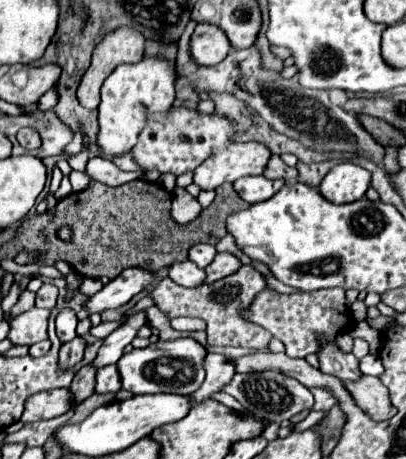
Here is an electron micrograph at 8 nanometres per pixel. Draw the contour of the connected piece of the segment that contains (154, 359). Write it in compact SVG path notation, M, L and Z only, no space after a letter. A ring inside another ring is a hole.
M179 338L173 342L155 342L149 348L133 350L123 354L117 360L117 370L121 376L121 388L137 394L159 394L159 392L177 392L191 396L205 380L203 358L207 350L193 338Z

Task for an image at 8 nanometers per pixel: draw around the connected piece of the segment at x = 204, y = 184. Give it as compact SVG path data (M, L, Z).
M233 142L227 148L217 148L213 156L209 156L199 168L195 168L195 184L201 186L201 190L215 190L217 186L225 182L235 182L243 176L255 176L263 174L267 168L267 162L271 158L271 150L265 144L259 142Z

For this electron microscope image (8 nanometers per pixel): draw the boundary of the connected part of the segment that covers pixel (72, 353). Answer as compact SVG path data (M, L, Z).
M79 336L75 340L63 344L61 350L59 350L59 368L69 370L77 362L81 362L83 360L83 350L85 350L85 342Z

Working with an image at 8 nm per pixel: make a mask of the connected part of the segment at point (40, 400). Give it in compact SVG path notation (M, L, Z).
M47 390L47 392L37 392L27 398L25 410L21 420L23 422L37 422L37 420L49 420L55 416L65 414L71 410L73 398L69 390Z

